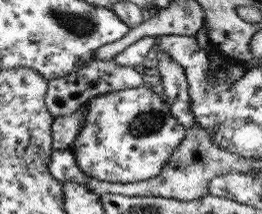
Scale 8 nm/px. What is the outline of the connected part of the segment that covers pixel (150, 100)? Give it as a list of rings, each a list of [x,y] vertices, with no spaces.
[[[136,87],[92,97],[78,137],[68,149],[78,167],[105,182],[129,184],[158,177],[185,139],[186,129],[170,112],[170,106],[150,87]]]

